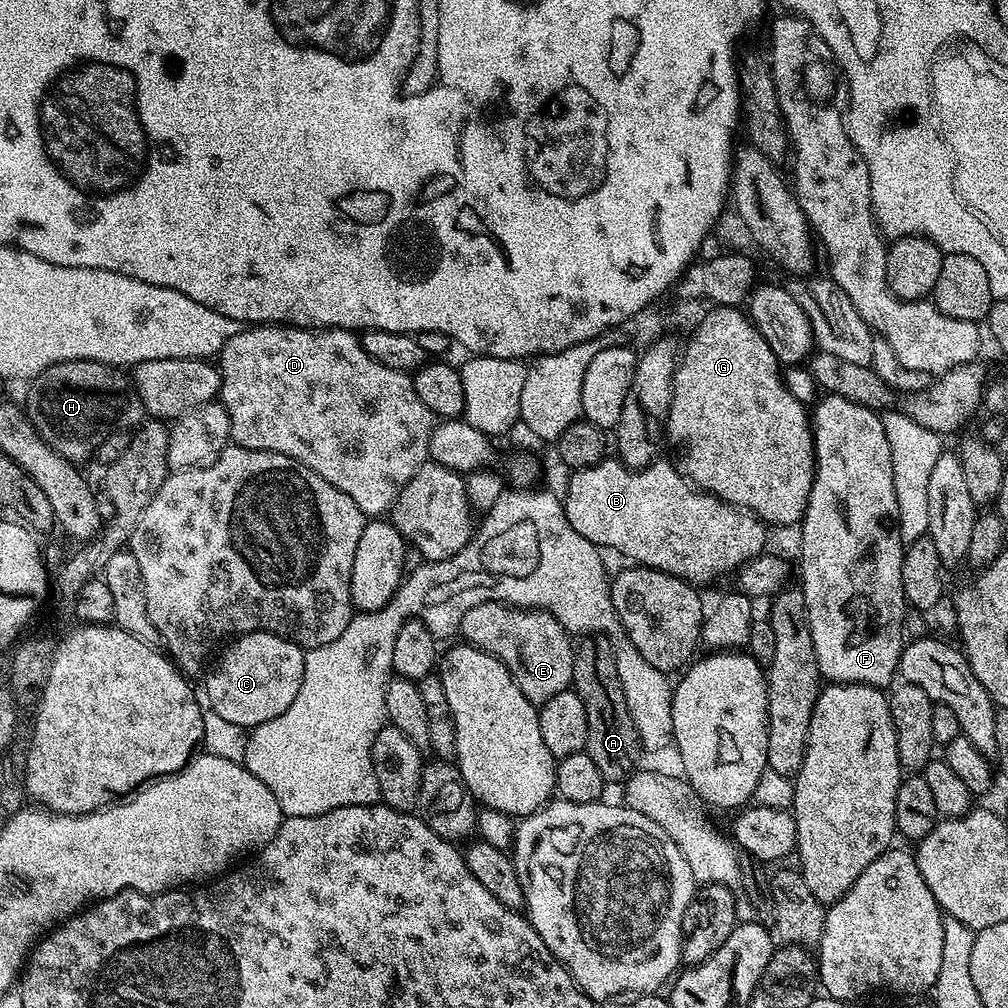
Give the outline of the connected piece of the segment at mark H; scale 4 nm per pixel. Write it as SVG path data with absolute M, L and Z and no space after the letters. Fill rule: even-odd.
M67 360L50 366L31 381L26 411L32 428L62 458L73 464L91 461L96 448L116 429L132 430L146 413L129 373L114 364Z

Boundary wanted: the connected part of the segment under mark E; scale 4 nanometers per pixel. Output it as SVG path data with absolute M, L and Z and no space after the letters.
M498 600L482 602L466 614L462 614L459 635L467 643L476 648L481 648L486 654L498 658L510 670L518 690L526 694L530 703L537 706L546 703L554 694L562 694L572 688L572 675L574 674L574 658L576 650L573 637L548 612L542 612L538 608L513 608L511 604L501 604Z

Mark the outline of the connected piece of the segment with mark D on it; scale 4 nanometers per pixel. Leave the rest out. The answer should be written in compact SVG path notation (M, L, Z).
M248 326L226 346L222 346L218 357L218 367L220 369L220 395L219 403L223 404L226 414L230 414L230 434L232 435L231 443L249 448L250 450L262 450L263 452L277 452L286 454L286 458L294 458L302 466L314 470L330 486L342 490L360 507L360 511L368 518L380 518L391 509L392 503L398 498L398 494L414 478L414 474L423 464L429 463L430 438L434 427L434 417L432 411L425 406L422 398L412 385L412 376L407 372L390 370L390 366L382 366L366 350L362 350L359 339L351 331L342 328L330 328L327 330L313 330L310 328L293 328L291 326Z

